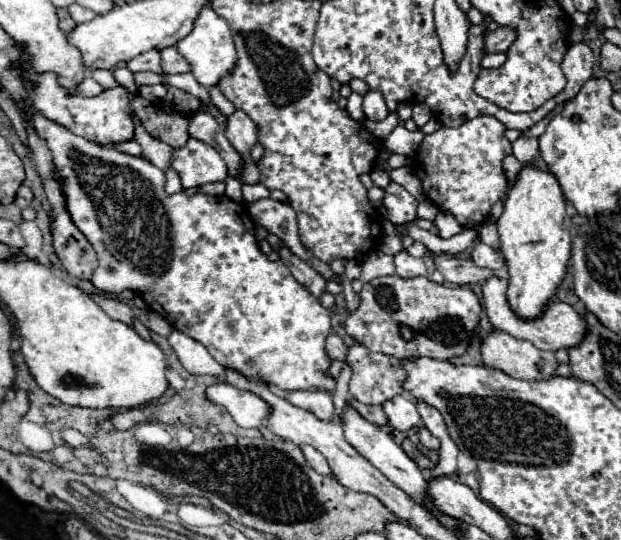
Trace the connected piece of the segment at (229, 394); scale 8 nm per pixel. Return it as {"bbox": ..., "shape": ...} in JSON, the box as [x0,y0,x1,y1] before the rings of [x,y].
{"bbox":[207,383,271,427],"shape":[[[229,383],[211,385],[207,397],[213,403],[223,405],[241,427],[263,427],[263,419],[267,419],[267,411],[271,411],[263,399],[251,395],[251,391],[231,387]]]}

